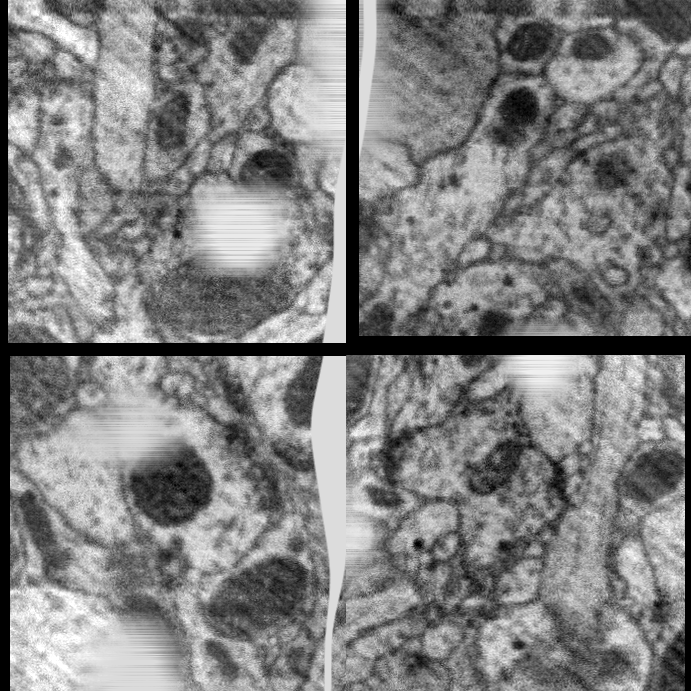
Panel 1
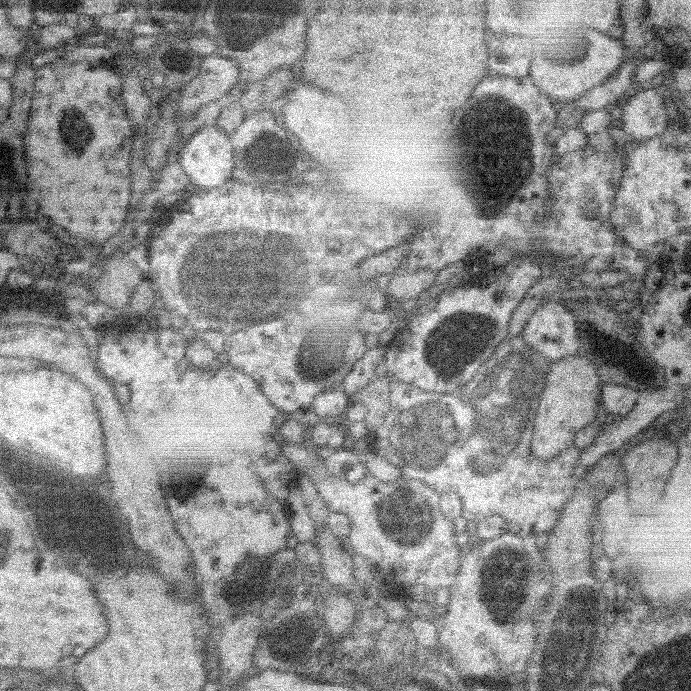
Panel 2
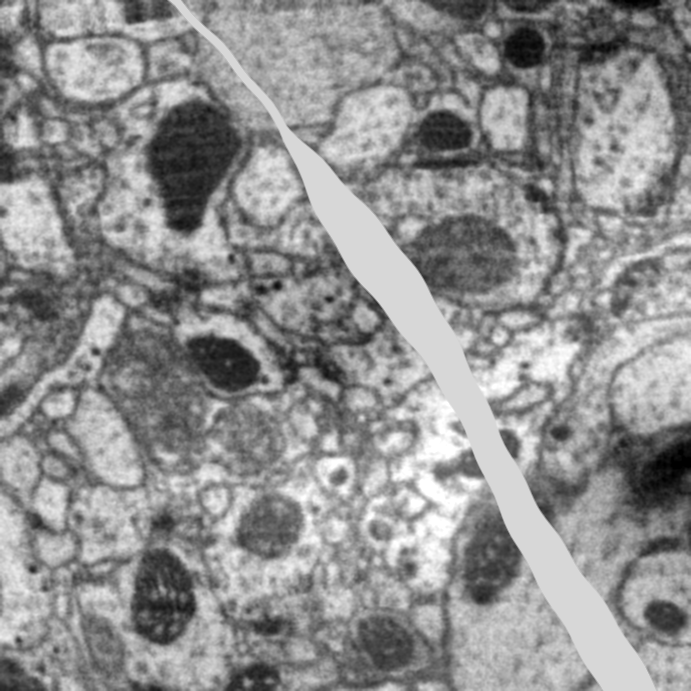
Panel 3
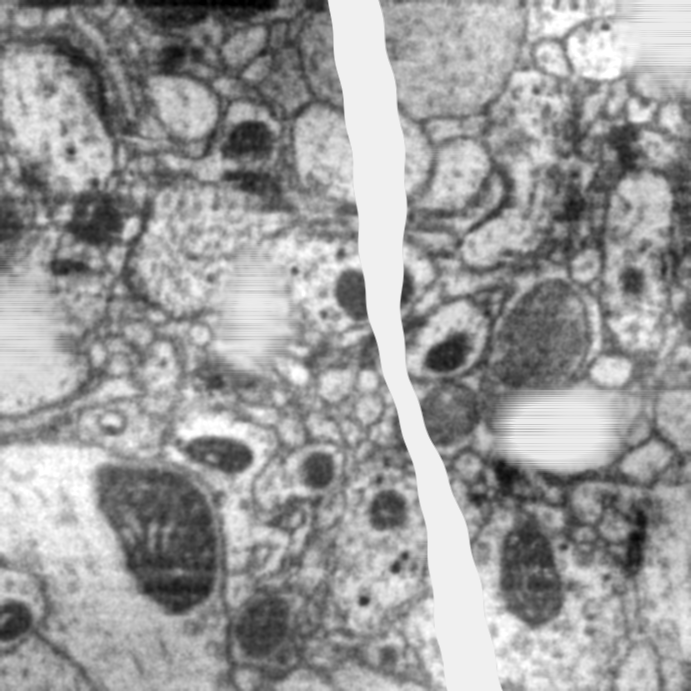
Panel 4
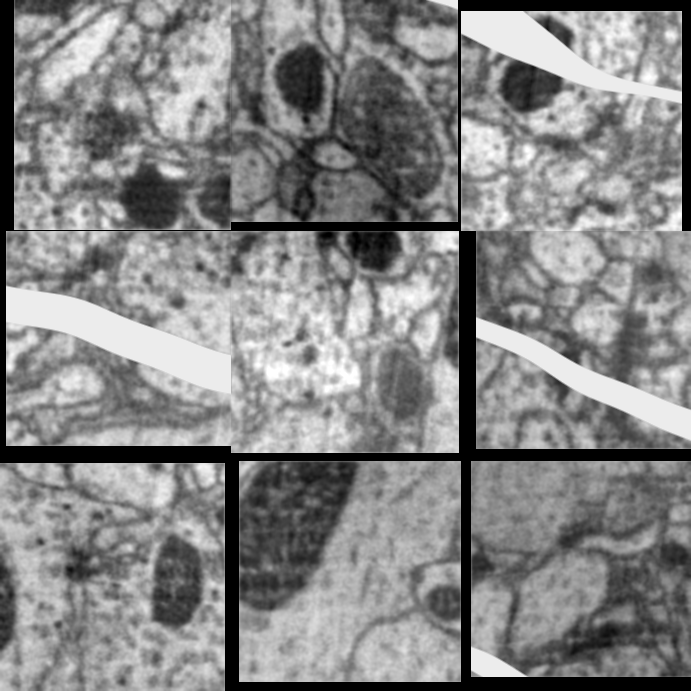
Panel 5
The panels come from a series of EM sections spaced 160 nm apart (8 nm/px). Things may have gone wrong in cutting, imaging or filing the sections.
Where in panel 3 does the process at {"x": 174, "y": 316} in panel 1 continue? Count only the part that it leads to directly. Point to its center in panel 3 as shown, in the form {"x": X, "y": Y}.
{"x": 492, "y": 242}

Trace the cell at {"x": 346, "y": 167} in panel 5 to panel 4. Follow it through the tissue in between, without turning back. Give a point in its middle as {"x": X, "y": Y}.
{"x": 611, "y": 370}

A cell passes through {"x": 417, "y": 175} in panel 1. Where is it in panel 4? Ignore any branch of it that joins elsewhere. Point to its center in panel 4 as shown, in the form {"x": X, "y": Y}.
{"x": 463, "y": 167}

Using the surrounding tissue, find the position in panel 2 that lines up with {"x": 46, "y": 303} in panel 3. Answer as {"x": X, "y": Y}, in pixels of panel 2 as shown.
{"x": 617, "y": 285}

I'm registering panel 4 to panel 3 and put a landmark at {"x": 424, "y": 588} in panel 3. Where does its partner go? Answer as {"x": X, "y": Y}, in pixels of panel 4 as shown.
{"x": 236, "y": 582}

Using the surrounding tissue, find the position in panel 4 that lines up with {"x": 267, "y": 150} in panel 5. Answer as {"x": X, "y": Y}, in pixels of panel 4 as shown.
{"x": 666, "y": 369}

